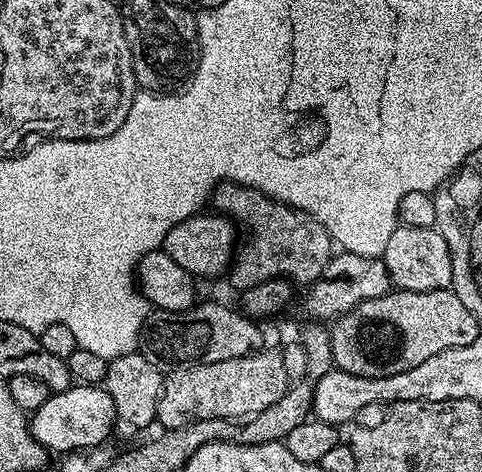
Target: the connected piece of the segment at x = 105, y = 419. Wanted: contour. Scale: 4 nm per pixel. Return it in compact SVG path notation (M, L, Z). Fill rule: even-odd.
M74 383L67 390L54 392L49 395L47 402L43 402L43 406L39 406L39 410L32 413L31 416L33 436L45 449L53 454L68 454L70 452L102 447L108 441L105 439L112 434L113 427L118 427L118 424L115 402L111 400L111 394L107 394L104 386L96 384Z

